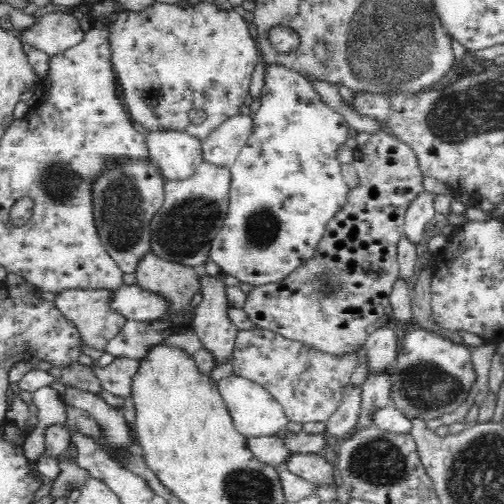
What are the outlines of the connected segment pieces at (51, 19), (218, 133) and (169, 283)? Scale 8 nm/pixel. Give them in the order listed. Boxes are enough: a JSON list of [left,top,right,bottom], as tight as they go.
[[22,11,84,56],[202,113,251,167],[133,248,197,311]]

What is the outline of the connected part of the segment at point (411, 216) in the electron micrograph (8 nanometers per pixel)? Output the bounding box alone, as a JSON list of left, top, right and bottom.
[403,190,436,244]

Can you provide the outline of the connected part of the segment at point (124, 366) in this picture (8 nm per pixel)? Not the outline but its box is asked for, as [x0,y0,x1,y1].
[93,357,136,398]

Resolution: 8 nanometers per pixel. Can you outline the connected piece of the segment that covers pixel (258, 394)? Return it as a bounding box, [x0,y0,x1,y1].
[217,374,288,439]

